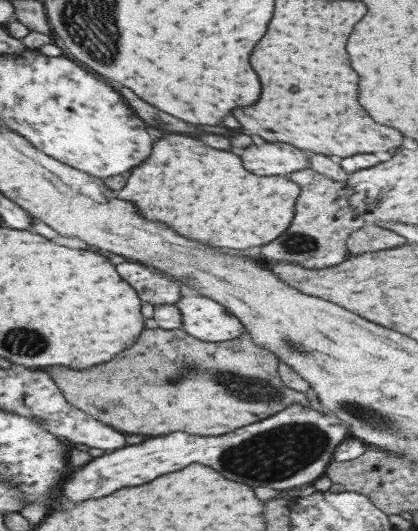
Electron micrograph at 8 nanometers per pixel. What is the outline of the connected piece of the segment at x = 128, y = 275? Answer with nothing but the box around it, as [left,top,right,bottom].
[116,262,180,306]

